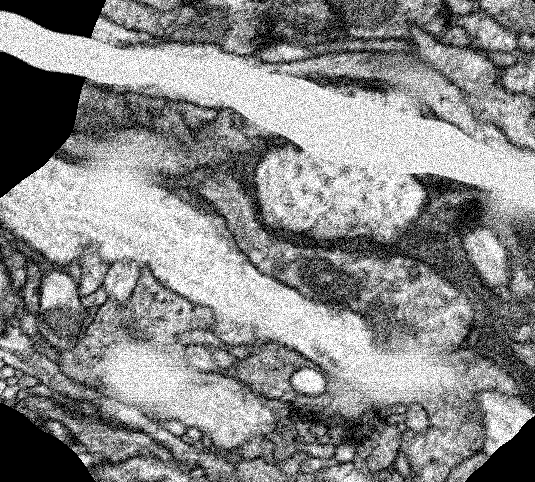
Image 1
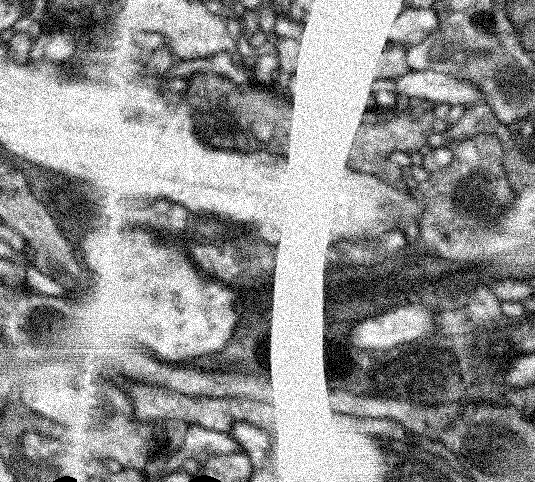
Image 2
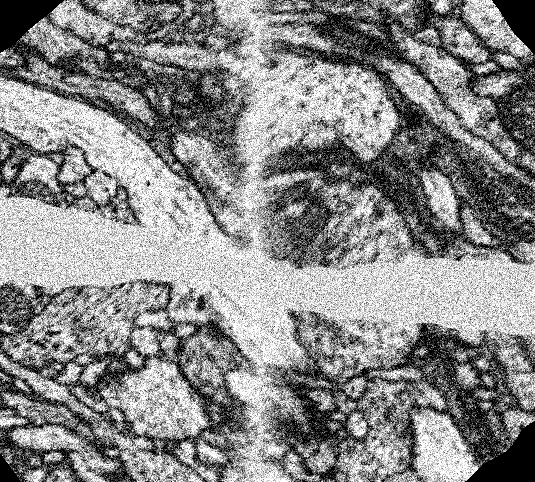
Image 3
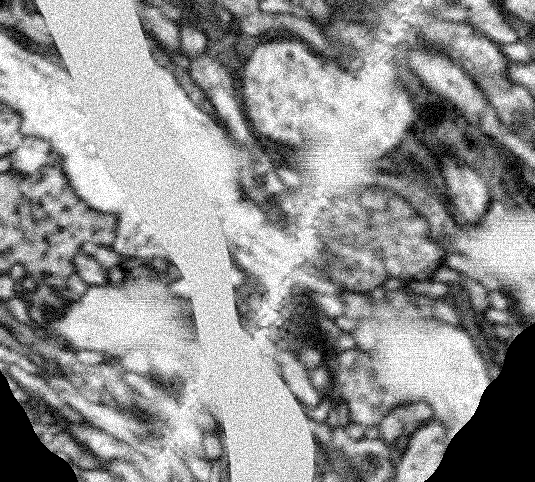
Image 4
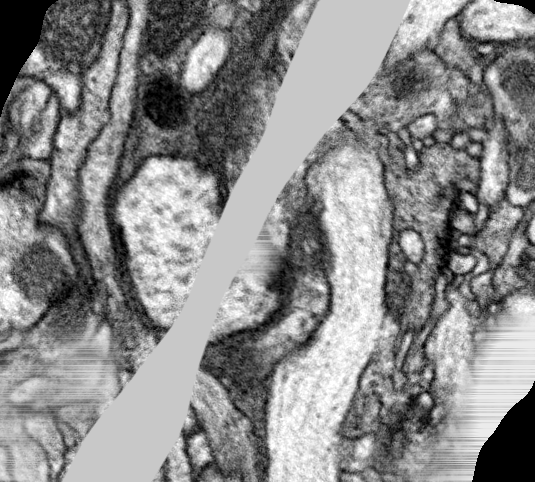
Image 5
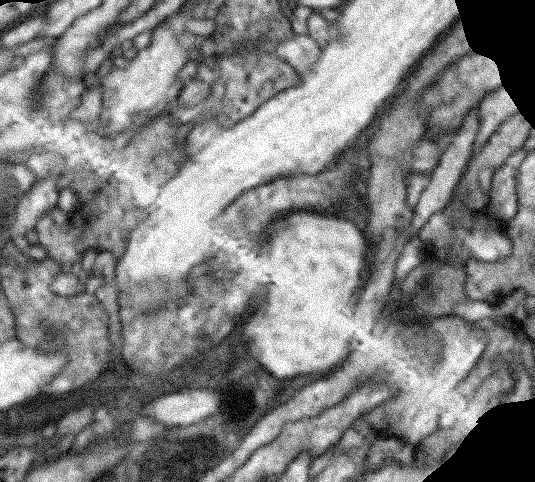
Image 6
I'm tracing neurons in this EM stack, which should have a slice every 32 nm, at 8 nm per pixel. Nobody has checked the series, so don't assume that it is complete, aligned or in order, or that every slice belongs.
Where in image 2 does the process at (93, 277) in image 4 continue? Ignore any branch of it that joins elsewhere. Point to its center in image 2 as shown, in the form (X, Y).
(160, 60)

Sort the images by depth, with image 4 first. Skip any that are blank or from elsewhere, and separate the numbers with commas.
4, 3, 1, 6, 5, 2

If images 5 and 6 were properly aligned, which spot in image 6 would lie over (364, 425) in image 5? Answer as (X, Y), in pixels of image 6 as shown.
(273, 68)

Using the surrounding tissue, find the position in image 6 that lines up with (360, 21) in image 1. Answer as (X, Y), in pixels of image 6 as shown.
(399, 340)

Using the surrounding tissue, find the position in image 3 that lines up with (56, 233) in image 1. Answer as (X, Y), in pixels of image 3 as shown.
(43, 134)

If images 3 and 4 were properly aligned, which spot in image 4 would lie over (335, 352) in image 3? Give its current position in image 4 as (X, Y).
(367, 264)

